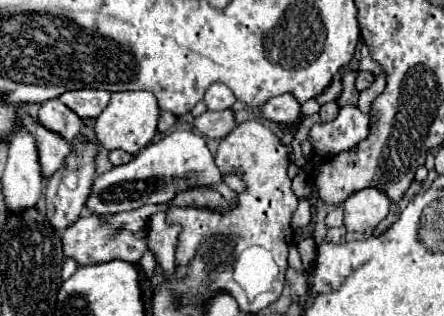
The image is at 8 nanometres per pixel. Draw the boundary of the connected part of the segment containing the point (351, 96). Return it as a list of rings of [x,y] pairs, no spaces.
[[[346,73],[342,77],[342,93],[340,97],[336,99],[338,107],[344,107],[344,105],[358,105],[358,89],[354,87],[354,79],[356,79],[356,73]]]

